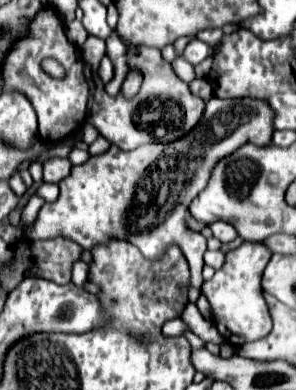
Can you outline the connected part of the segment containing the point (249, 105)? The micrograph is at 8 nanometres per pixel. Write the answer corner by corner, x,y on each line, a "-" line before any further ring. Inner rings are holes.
210,98
206,102
206,112
200,120
200,124
186,134
184,138
170,142
170,144
144,144
136,150
120,150
118,146
110,146
104,154
92,156
88,162
74,166
72,174
64,178
60,186
60,196
54,204
44,204
30,226
22,226
22,232
30,240
46,240
54,236
66,236
74,242
78,242
82,248
90,250
94,244
104,244
110,238
122,238
132,242
140,248
140,252
154,260
158,258
172,242
180,246
184,252
190,272
192,272
192,284
194,288
202,286
202,266
204,266
204,252
206,252
206,238
202,234
194,234
186,228
184,216
188,212
190,202
194,196
208,184
210,170
214,164
238,150
246,142
254,142
258,146
272,144
274,134
274,112
270,112
270,106
260,98

